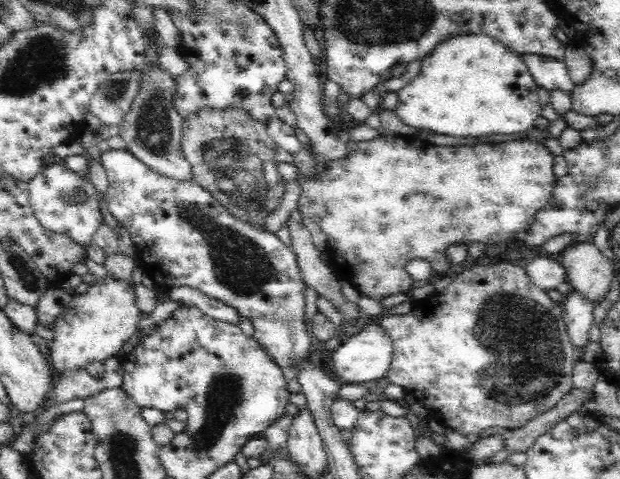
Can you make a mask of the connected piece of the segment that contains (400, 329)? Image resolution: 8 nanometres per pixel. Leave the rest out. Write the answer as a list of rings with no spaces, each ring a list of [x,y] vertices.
[[[501,260],[496,263],[491,261],[487,265],[471,266],[458,274],[447,287],[435,292],[432,297],[418,301],[409,314],[383,314],[383,319],[375,326],[389,342],[390,363],[387,376],[390,381],[404,387],[415,401],[428,409],[431,418],[434,418],[444,427],[448,426],[457,430],[463,436],[478,434],[481,430],[490,427],[504,427],[511,431],[520,428],[530,419],[535,419],[542,413],[549,411],[549,407],[553,407],[573,387],[571,380],[572,363],[576,363],[579,358],[572,358],[568,345],[564,308],[561,302],[553,302],[545,290],[531,283],[521,262]]]

